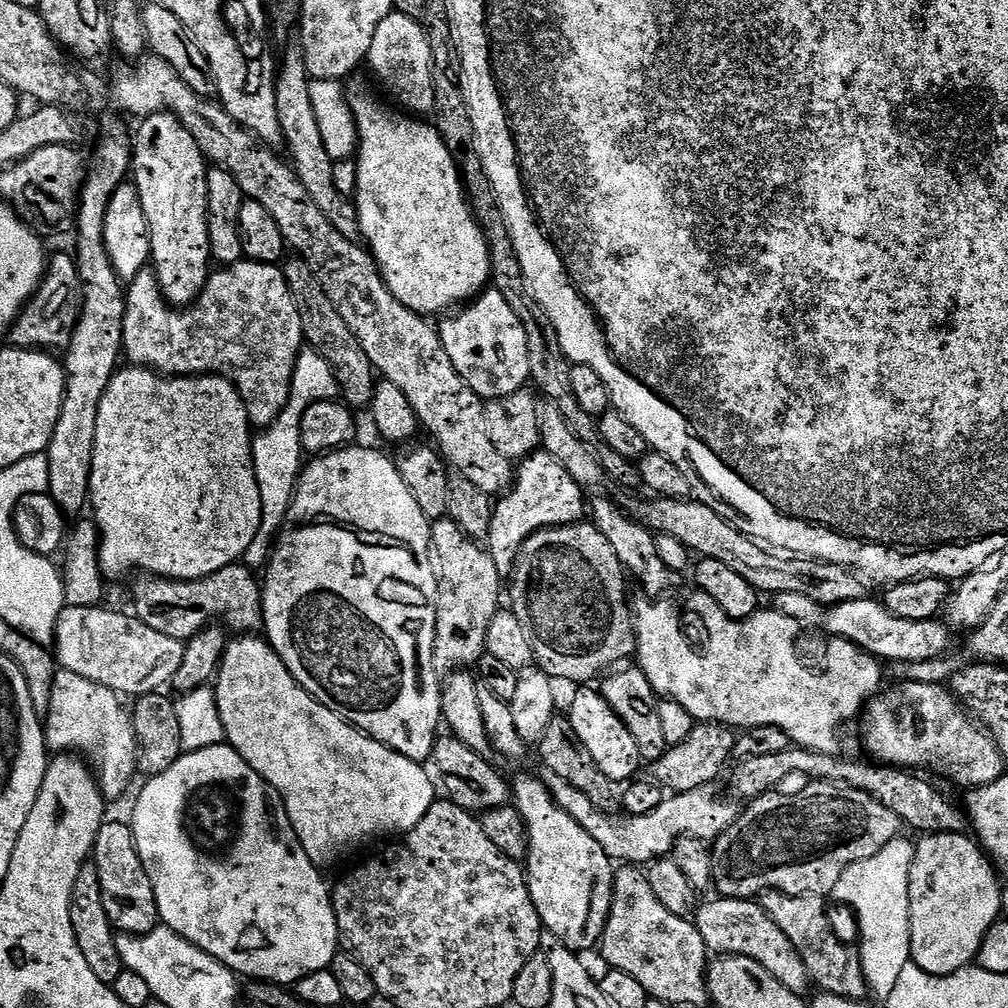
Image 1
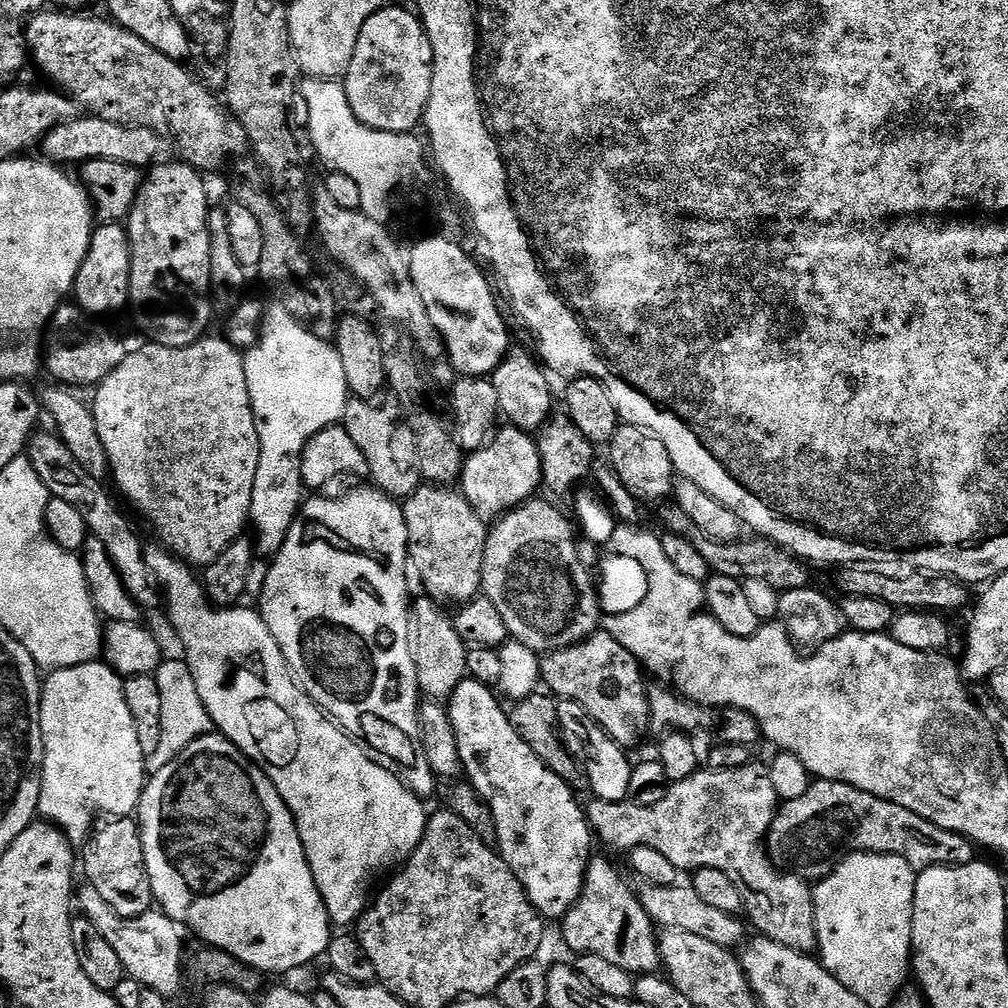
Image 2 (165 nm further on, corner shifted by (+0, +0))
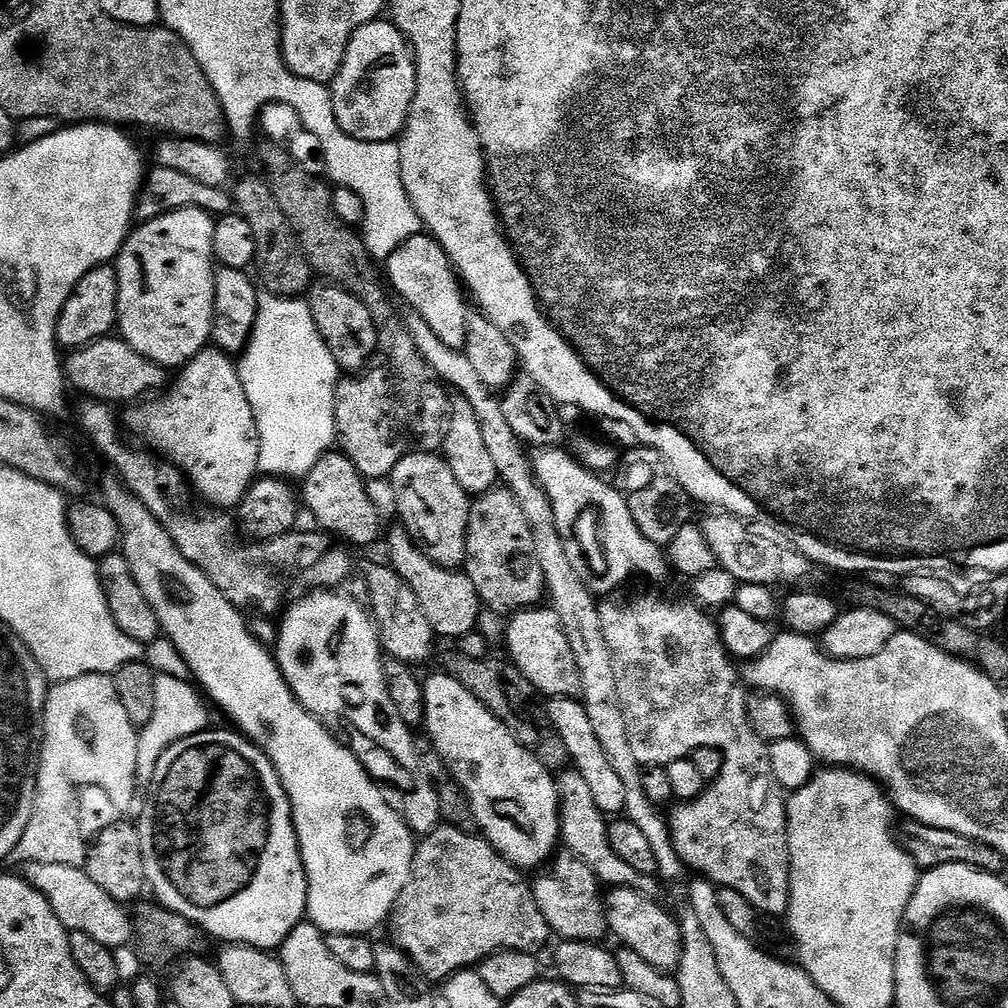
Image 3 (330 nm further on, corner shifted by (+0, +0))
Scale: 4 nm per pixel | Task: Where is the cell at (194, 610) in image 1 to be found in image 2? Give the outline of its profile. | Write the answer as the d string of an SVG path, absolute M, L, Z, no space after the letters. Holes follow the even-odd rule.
M43 430L37 431L26 449L26 455L30 463L38 470L38 476L42 478L42 482L48 487L52 496L57 496L70 502L73 506L78 506L82 518L86 518L86 526L90 535L98 538L102 542L102 546L106 546L106 550L110 550L110 558L114 562L126 590L130 590L134 602L138 602L141 609L144 610L161 607L162 593L156 579L152 577L150 566L146 566L144 561L146 544L140 541L139 534L132 529L132 524L124 517L123 510L116 505L117 497L115 495L112 497L104 489L105 481L94 478L94 474L87 472L82 466L82 462L78 462L78 458L74 458L74 454L66 446L66 442L60 439L59 435L53 433L51 436L50 433L43 432Z

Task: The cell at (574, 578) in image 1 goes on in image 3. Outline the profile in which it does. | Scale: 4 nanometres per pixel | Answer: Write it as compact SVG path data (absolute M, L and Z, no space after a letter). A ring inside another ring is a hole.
M497 486L472 500L462 568L470 582L474 582L481 605L490 611L501 614L522 612L545 599L546 585L532 541L532 528L526 522L526 514L522 514L522 506L518 506L508 488Z

